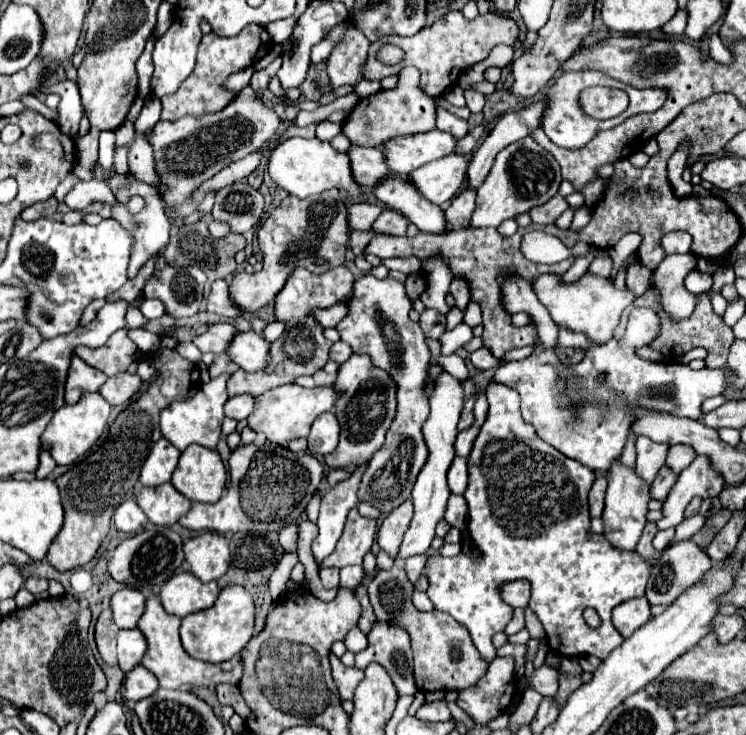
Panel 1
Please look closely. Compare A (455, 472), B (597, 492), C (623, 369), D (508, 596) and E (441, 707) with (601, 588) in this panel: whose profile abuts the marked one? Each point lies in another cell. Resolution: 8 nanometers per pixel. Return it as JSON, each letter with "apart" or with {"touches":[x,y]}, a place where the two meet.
{"A":{"touches":[467,476]},"B":{"touches":[588,493]},"C":{"touches":[536,431]},"D":{"touches":[513,580]},"E":"apart"}

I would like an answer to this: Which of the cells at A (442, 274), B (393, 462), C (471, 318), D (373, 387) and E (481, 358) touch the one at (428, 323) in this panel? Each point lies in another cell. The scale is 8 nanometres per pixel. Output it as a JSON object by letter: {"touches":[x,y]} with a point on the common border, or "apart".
{"A":{"touches":[436,310]},"B":{"touches":[421,329]},"C":"apart","D":"apart","E":"apart"}

